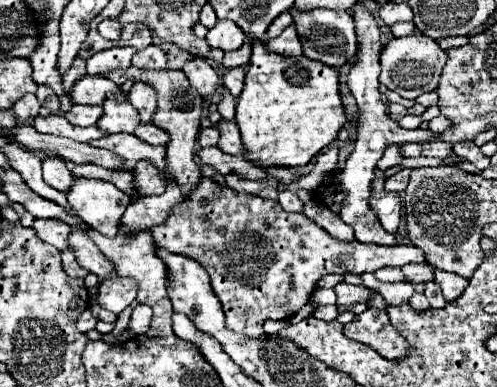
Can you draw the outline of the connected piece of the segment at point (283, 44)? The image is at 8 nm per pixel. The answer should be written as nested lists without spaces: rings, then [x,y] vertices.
[[[291,23],[279,37],[267,41],[269,51],[281,53],[281,55],[303,55],[303,47],[295,29],[295,23]]]

